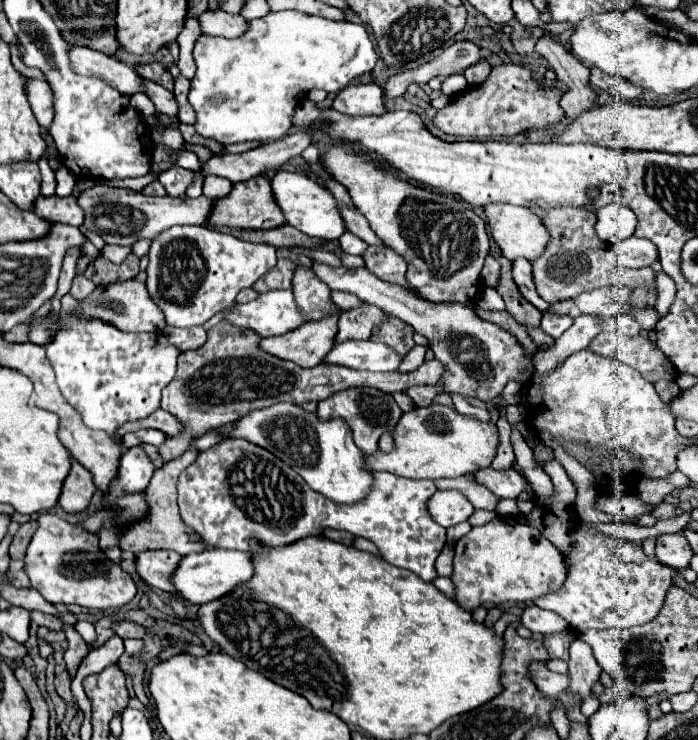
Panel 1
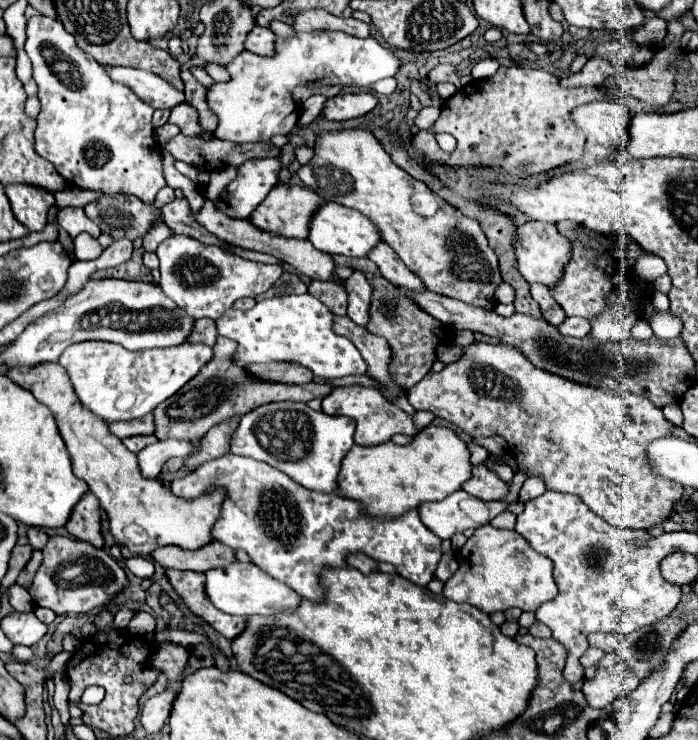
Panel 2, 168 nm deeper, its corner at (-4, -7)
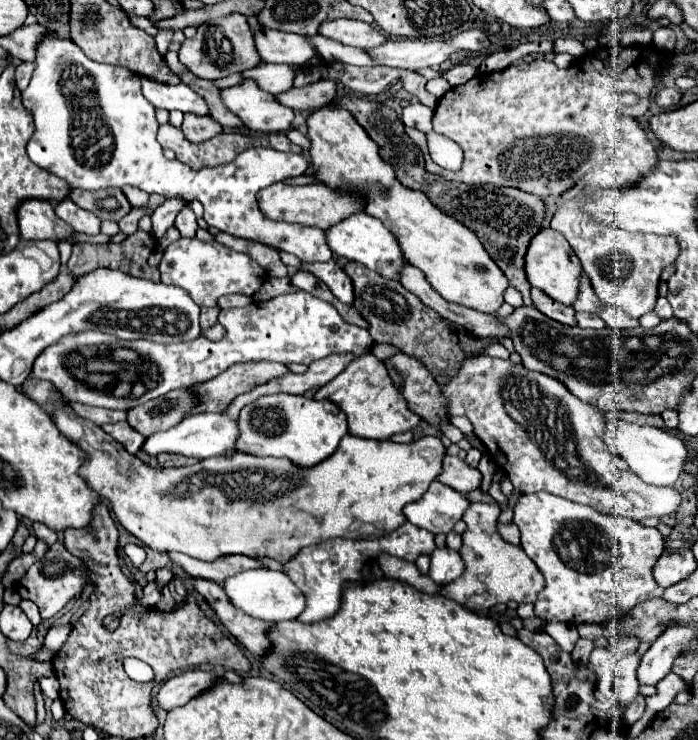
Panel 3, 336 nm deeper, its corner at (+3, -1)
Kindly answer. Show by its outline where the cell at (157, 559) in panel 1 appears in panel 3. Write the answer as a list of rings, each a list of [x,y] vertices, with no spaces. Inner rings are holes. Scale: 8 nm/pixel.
[[[193,578],[193,586],[213,606],[213,610],[221,618],[223,626],[237,638],[239,644],[243,644],[257,658],[261,658],[261,654],[269,652],[269,636],[267,634],[273,628],[269,622],[257,620],[257,618],[237,610],[229,602],[229,596],[225,594],[225,590],[221,590],[221,586],[215,582]]]

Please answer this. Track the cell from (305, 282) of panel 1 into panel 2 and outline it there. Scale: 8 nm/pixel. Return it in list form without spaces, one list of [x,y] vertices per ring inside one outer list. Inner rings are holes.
[[[348,316],[334,318],[334,332],[350,338],[356,344],[356,348],[362,352],[362,358],[368,364],[368,376],[372,376],[374,380],[378,380],[382,384],[388,398],[394,398],[402,392],[402,388],[398,384],[394,384],[394,380],[388,376],[388,360],[390,360],[392,352],[384,338],[372,336],[366,328],[352,324],[352,320]]]

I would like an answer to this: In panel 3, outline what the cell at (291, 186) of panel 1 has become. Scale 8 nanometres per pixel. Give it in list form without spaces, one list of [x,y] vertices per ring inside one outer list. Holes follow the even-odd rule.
[[[365,212],[353,214],[353,216],[345,218],[343,222],[339,222],[337,226],[331,226],[327,230],[327,242],[335,254],[339,254],[347,260],[365,264],[369,270],[375,270],[377,274],[383,274],[389,280],[399,280],[399,274],[401,274],[403,266],[407,264],[393,232],[389,232],[389,228],[385,228],[377,218],[373,218]]]

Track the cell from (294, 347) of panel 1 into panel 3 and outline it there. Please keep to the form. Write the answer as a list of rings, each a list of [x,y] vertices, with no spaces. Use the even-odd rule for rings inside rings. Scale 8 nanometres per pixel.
[[[245,362],[233,364],[217,378],[195,384],[193,394],[197,396],[197,406],[189,414],[201,412],[225,412],[233,398],[253,390],[255,386],[269,382],[271,378],[283,376],[287,368],[275,362]]]

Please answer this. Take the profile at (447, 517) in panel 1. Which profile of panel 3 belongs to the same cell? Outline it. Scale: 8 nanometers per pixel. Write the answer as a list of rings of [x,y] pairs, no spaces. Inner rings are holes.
[[[435,480],[423,498],[405,506],[403,514],[411,524],[417,524],[431,534],[447,534],[453,530],[455,522],[461,520],[467,506],[469,500],[465,500],[463,494]]]

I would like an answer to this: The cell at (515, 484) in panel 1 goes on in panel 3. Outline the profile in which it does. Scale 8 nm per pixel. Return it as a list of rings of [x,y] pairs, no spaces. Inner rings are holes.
[[[445,454],[443,470],[437,476],[437,480],[451,486],[457,492],[471,492],[481,486],[481,472],[477,468],[467,466],[459,456]]]

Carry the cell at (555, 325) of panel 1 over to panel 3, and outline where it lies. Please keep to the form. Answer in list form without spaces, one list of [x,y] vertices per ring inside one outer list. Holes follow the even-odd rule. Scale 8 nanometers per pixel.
[[[577,312],[577,322],[581,328],[603,328],[605,326],[601,316],[589,314],[589,312]]]

